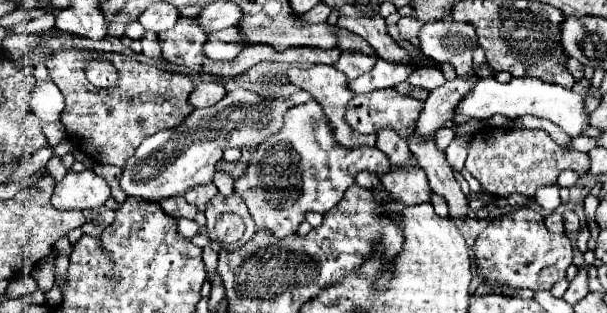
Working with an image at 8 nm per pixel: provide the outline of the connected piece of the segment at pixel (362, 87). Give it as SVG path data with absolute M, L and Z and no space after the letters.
M378 59L378 63L374 65L374 69L370 73L365 73L348 83L348 87L354 93L370 93L370 91L378 91L378 89L390 89L396 87L398 83L406 81L410 77L410 73L416 67L412 65L400 65L400 63L390 63L384 59Z

